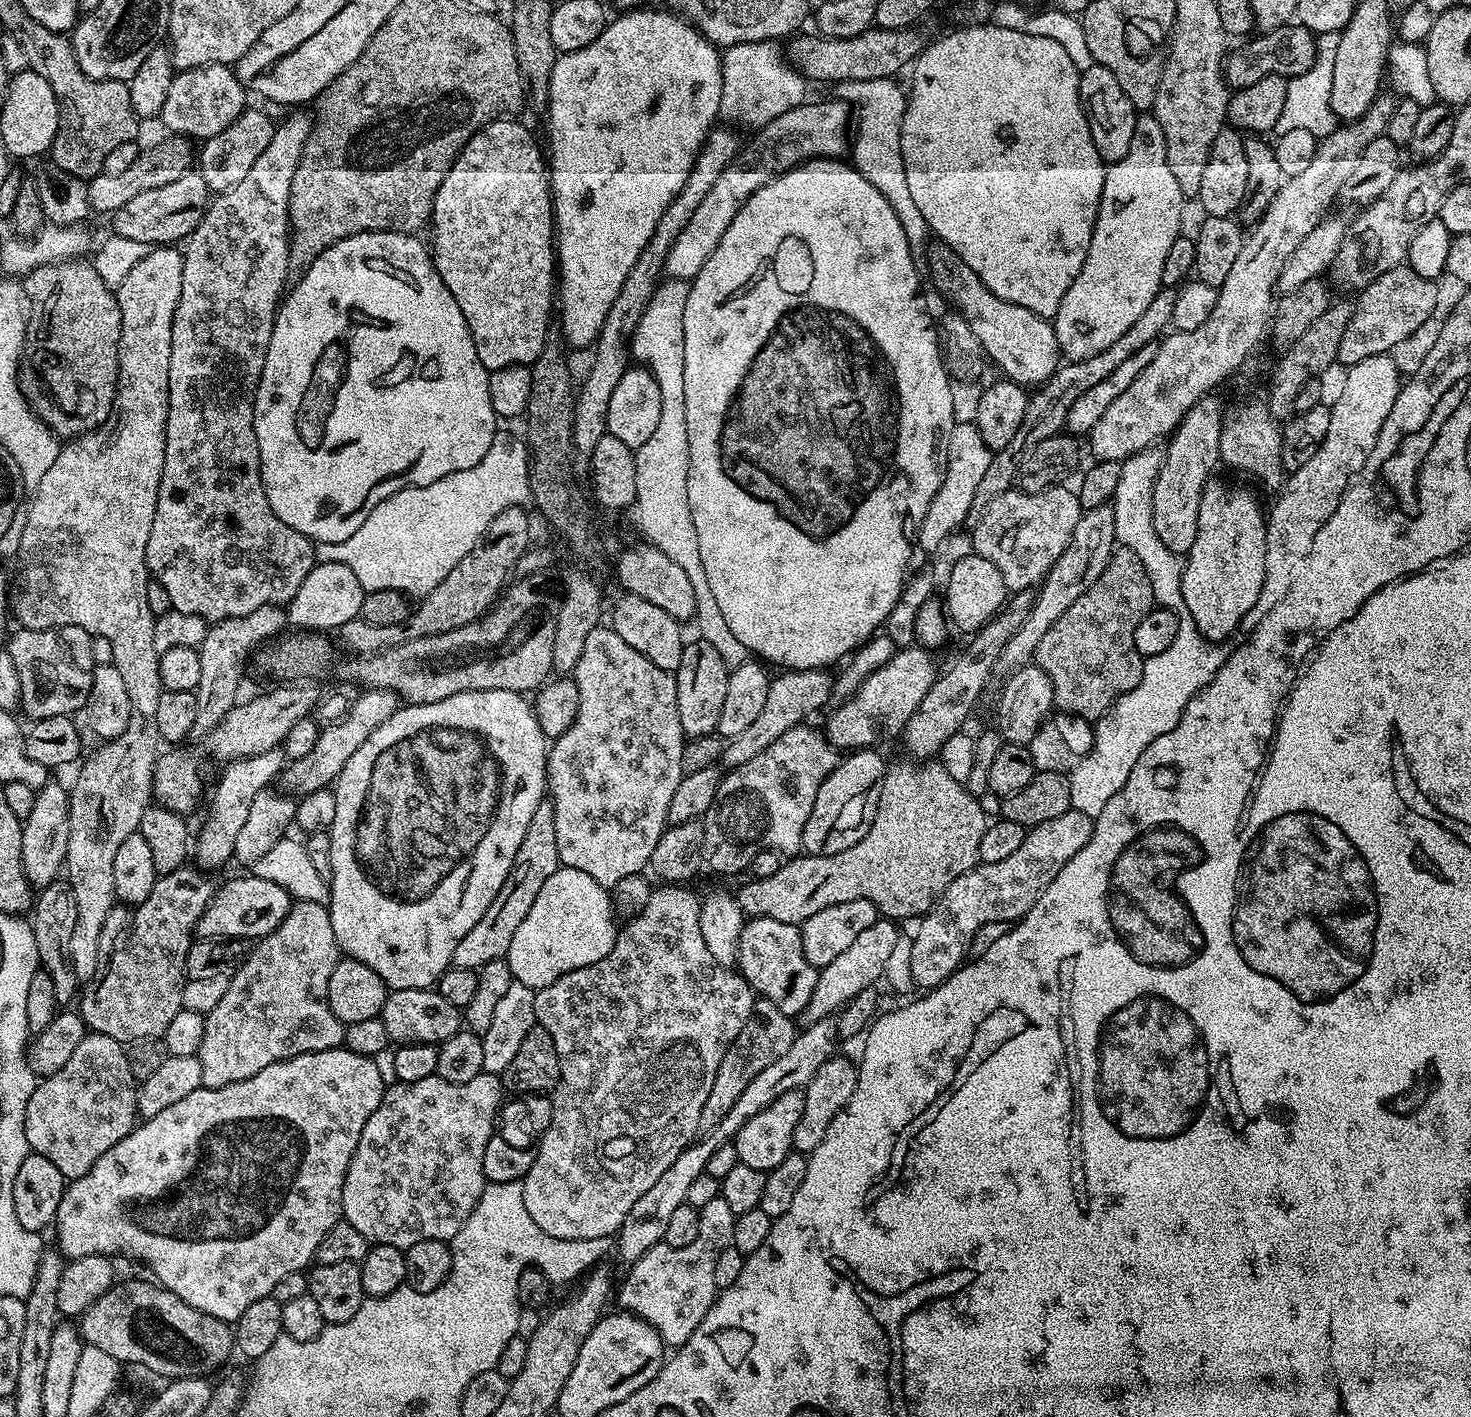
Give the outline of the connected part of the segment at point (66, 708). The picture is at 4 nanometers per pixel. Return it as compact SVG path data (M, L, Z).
M62 626L46 630L20 628L16 633L14 632L11 633L12 641L6 644L6 650L14 662L14 670L18 670L20 708L28 715L27 719L34 721L79 713L90 698L92 669L96 667L96 662L91 656L92 633L78 626Z

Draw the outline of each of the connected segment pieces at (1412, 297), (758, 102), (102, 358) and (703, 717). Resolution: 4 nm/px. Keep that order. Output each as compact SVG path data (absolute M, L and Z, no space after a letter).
M1401 266L1378 274L1374 282L1359 289L1357 300L1352 304L1352 317L1346 322L1346 331L1338 345L1337 361L1344 366L1362 362L1362 358L1374 358L1388 354L1398 342L1410 338L1414 330L1432 318L1437 298L1436 281L1414 274L1414 270Z
M760 40L735 44L723 49L722 62L722 102L719 119L729 125L745 124L751 130L774 122L786 110L794 110L805 103L804 96L810 88L809 81L799 70L786 62L781 45L775 40Z
M84 258L38 266L23 277L22 287L26 301L24 351L18 373L22 394L36 417L57 437L75 438L92 432L107 422L116 401L122 330L116 293L98 278L98 270Z
M699 638L690 639L685 643L682 650L682 662L678 662L678 670L675 672L676 678L676 705L678 706L678 722L682 722L682 730L685 737L710 736L713 735L718 726L718 717L722 715L722 701L726 698L726 682L730 669L726 662L722 662L718 650L710 646L710 642Z

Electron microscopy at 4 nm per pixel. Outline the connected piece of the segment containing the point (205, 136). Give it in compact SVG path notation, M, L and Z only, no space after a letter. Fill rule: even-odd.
M227 64L185 68L173 75L158 120L169 128L169 133L203 142L214 138L214 134L222 134L222 130L226 130L226 126L234 122L234 118L244 113L244 96L246 97L244 85Z

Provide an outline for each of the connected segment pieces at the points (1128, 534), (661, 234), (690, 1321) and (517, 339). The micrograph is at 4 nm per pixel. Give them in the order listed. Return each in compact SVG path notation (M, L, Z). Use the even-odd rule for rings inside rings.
M1160 446L1147 448L1122 461L1118 487L1114 490L1110 503L1114 510L1114 534L1117 545L1134 550L1134 554L1142 558L1142 566L1146 566L1146 574L1150 574L1150 586L1157 598L1179 598L1182 594L1185 557L1174 550L1166 550L1162 538L1158 538L1158 533L1154 530L1152 495L1154 482L1158 478L1158 470L1162 470L1163 461L1164 448Z
M717 126L706 138L702 150L692 167L690 178L686 178L686 186L666 206L662 218L658 218L658 226L654 226L654 234L650 234L650 242L646 242L642 254L638 254L638 262L626 274L626 282L622 282L622 290L618 290L618 298L614 298L614 306L610 306L610 314L606 314L606 322L602 326L600 336L597 338L592 356L592 365L584 376L584 381L579 381L578 391L574 396L574 407L572 409L572 446L577 457L591 457L594 446L598 446L598 438L606 435L608 423L606 422L606 410L610 410L610 398L622 382L622 374L630 367L630 337L636 333L638 322L650 302L650 298L662 283L665 275L664 267L666 258L670 254L670 246L678 242L678 234L690 223L694 210L698 210L702 198L710 191L710 186L718 182L718 176L726 166L740 155L742 140L739 140L728 126Z
M720 1196L702 1206L698 1238L694 1238L690 1246L669 1248L663 1242L655 1244L638 1263L627 1269L628 1277L618 1288L619 1307L654 1326L665 1345L684 1344L690 1334L698 1330L698 1322L706 1318L710 1306L716 1301L718 1289L714 1282L714 1262L718 1262L718 1254L731 1245L736 1217Z
M501 118L487 124L486 127L480 128L470 138L470 142L466 142L466 146L458 154L458 158L454 162L454 166L450 166L450 170L446 174L446 178L442 178L442 186L438 186L438 194L434 198L434 206L432 207L432 215L430 217L430 229L432 228L432 244L430 240L430 251L432 254L432 261L436 264L438 274L442 278L442 282L446 282L446 290L450 290L450 294L454 294L454 302L458 302L458 310L462 310L462 318L466 318L466 326L470 330L470 338L474 338L474 350L478 350L478 359L482 361L482 366L486 366L489 372L494 370L502 370L506 366L514 366L515 364L522 364L531 366L536 361L538 354L542 354L544 345L548 343L548 329L550 321L554 316L554 213L552 211L552 190L550 187L550 172L546 167L546 156L540 153L540 148L536 145L534 137L528 133L528 128L524 124L519 124L516 118Z

